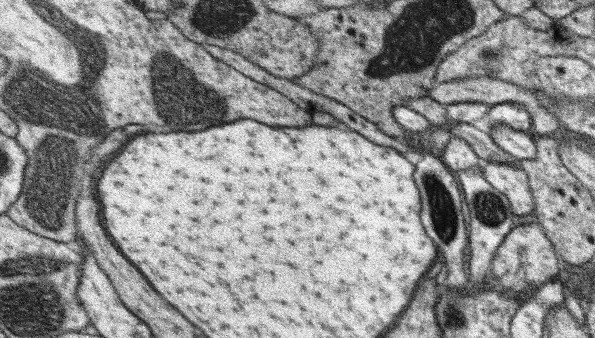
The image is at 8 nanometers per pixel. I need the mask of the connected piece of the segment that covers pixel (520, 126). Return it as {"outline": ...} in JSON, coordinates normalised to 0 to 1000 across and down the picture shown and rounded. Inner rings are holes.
{"outline":[[[839,305],[827,314],[827,325],[815,346],[825,370],[825,393],[834,396],[830,376],[835,367],[859,373],[869,388],[889,388],[894,376],[891,328],[874,305]]]}

